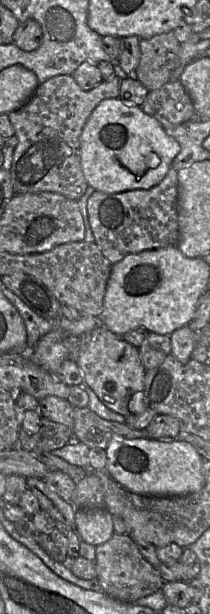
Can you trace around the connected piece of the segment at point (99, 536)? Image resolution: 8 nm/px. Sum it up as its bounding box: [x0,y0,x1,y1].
[73,508,114,546]

